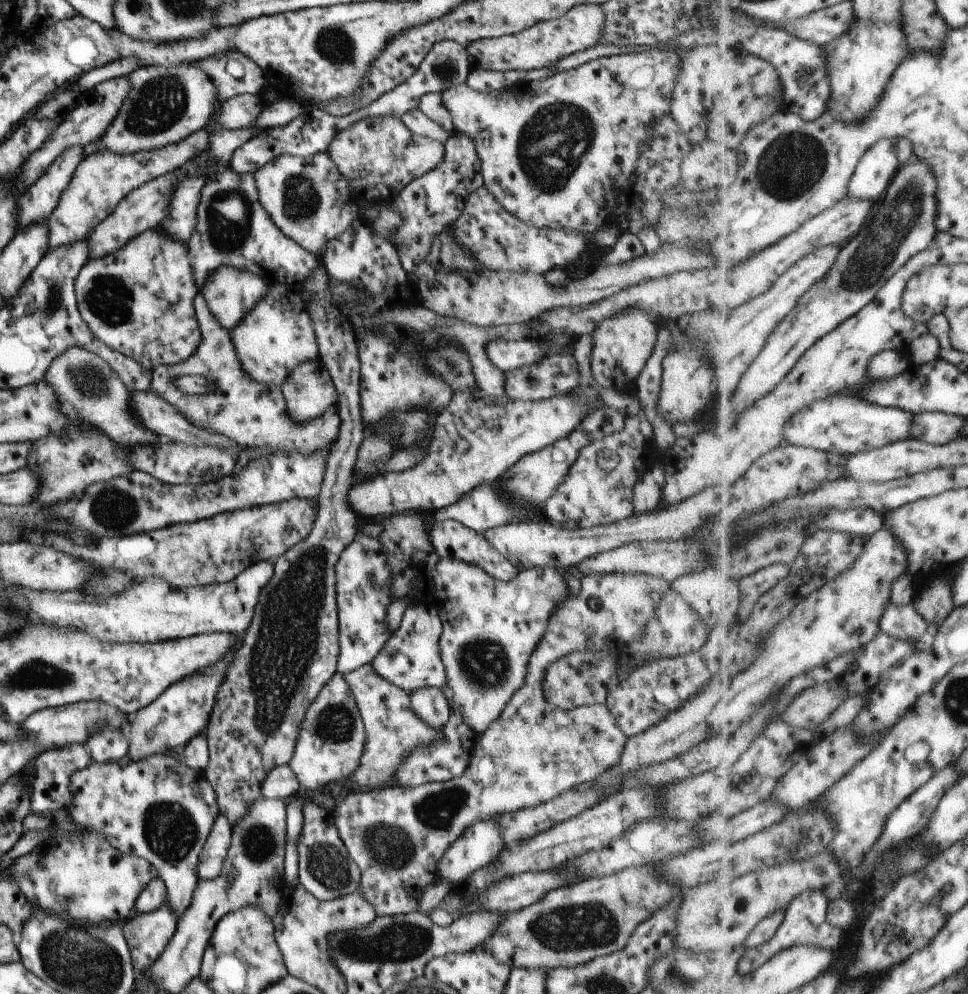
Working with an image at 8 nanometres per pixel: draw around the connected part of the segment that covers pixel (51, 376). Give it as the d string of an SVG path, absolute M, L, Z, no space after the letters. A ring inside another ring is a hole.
M71 346L55 356L47 366L43 379L57 396L57 410L69 420L83 420L97 428L111 441L121 446L151 446L159 441L153 432L147 432L129 410L130 390L123 386L119 376L107 366L105 360L83 348Z

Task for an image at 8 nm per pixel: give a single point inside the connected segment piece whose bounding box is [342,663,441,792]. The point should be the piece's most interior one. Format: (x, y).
(392, 730)

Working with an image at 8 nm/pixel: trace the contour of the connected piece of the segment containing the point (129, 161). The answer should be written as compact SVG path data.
M203 126L201 130L191 132L189 136L185 136L175 144L155 148L151 152L133 152L133 154L95 152L91 156L82 158L69 184L61 192L55 209L47 218L47 248L53 250L59 246L65 247L73 242L87 239L93 228L111 214L115 206L135 188L185 165L192 157L201 154L207 149L207 136L209 136L207 128L209 126Z

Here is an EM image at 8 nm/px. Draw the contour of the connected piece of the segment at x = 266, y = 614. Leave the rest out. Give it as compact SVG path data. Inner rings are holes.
M320 264L299 288L305 288L309 296L306 310L317 342L317 360L325 366L337 392L338 400L335 406L340 424L339 428L336 428L336 440L329 447L329 456L325 460L325 472L315 501L317 508L311 531L304 540L275 558L273 576L257 596L251 621L241 635L243 640L233 653L231 664L225 670L225 676L215 694L207 727L203 732L209 750L209 760L204 768L205 780L213 788L218 814L223 814L231 827L247 814L249 804L261 796L259 784L265 774L275 766L289 763L305 710L337 670L339 646L334 569L339 554L358 532L355 530L355 513L350 510L347 502L347 492L351 486L355 454L365 432L359 420L359 360L355 350L354 330L348 317L331 302L329 280L325 274Z

